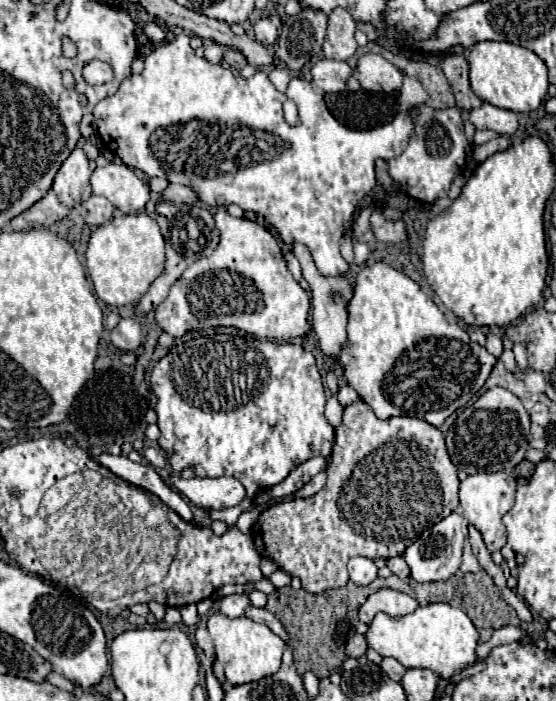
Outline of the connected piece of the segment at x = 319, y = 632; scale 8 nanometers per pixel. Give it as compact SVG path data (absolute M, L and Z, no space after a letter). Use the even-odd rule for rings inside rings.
M348 582L348 586L344 588L316 596L286 586L286 588L276 588L268 596L266 610L272 612L288 632L290 648L294 654L294 666L300 676L304 676L304 672L308 670L314 672L318 678L328 678L332 672L342 672L342 662L346 660L344 644L350 636L356 634L358 608L370 596L364 588L368 586L356 586L354 582Z

